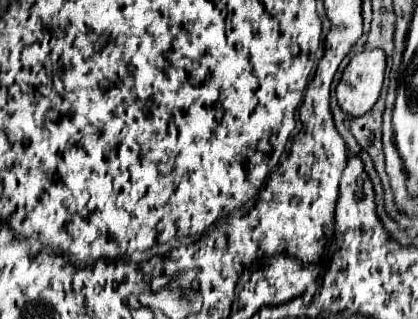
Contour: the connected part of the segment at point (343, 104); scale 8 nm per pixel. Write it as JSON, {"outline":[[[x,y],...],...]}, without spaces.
{"outline":[[[367,50],[357,54],[345,68],[343,78],[337,86],[339,108],[349,116],[367,114],[381,94],[383,76],[385,76],[383,50]]]}

